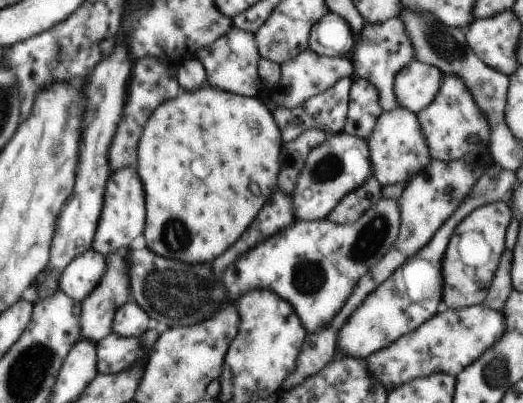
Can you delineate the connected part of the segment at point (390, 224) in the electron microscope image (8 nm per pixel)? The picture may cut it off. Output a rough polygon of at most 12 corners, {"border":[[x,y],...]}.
{"border":[[382,199],[351,224],[298,220],[224,275],[268,289],[306,333],[328,325],[394,245]]}

